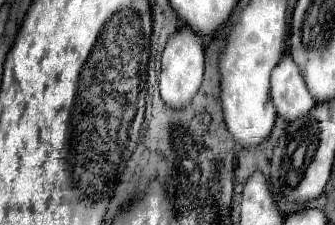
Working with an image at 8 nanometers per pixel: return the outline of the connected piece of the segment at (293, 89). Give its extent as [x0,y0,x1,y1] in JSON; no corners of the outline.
[270,53,316,121]

